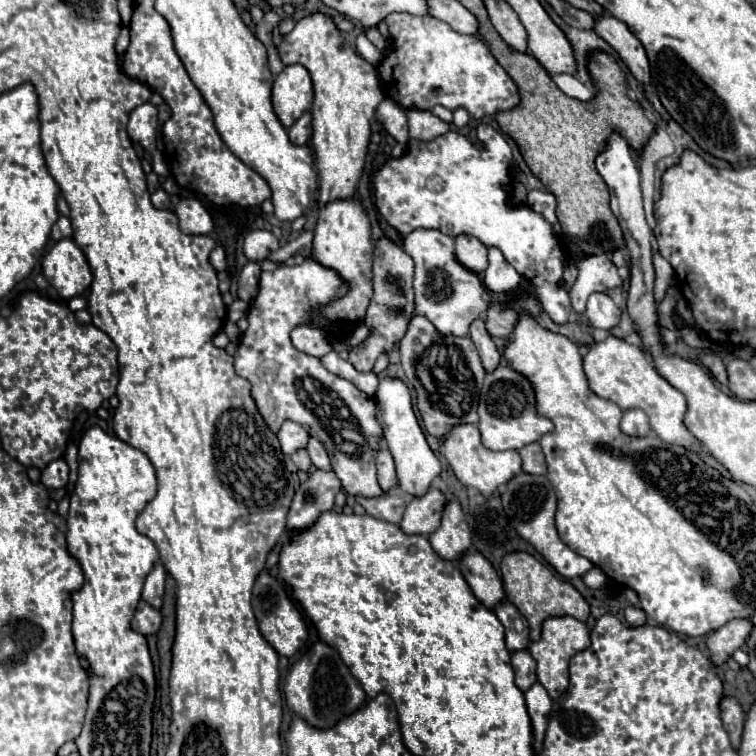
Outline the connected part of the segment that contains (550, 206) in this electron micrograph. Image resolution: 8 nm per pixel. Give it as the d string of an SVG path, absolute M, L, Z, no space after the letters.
M534 189L528 193L528 205L536 211L536 213L542 213L556 229L556 233L560 233L560 227L556 223L556 197L550 193L550 191L544 191L544 189Z

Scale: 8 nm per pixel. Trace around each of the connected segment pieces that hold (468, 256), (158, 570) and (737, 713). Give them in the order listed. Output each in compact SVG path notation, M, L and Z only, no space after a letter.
M460 235L456 241L456 259L474 273L482 273L488 267L488 249L476 237Z
M158 563L152 573L146 577L144 581L144 589L142 589L142 599L152 605L154 609L162 607L162 597L164 597L164 579L166 579L166 571L164 567Z
M724 697L720 701L720 711L722 711L722 723L730 735L732 745L738 749L740 737L742 737L742 727L744 727L744 711L736 697Z

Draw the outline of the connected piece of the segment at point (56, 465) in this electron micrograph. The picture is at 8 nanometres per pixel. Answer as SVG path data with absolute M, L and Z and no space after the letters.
M56 459L52 461L44 471L42 471L42 485L48 489L60 489L68 483L68 463L64 459Z

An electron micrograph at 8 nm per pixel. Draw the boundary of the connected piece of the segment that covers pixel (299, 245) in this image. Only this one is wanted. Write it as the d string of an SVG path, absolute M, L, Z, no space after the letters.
M302 231L298 235L298 239L292 239L288 241L284 247L280 247L276 253L270 255L272 261L284 261L288 257L294 257L294 255L302 255L302 257L310 257L310 243L312 243L312 231Z

